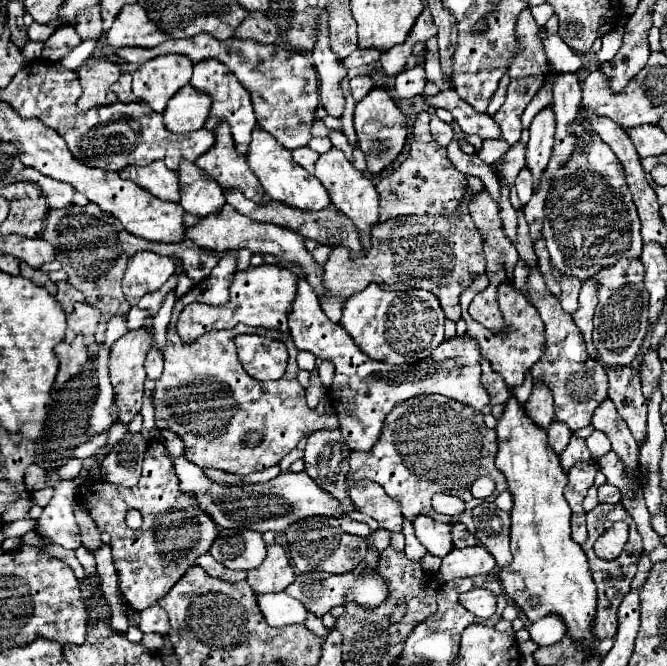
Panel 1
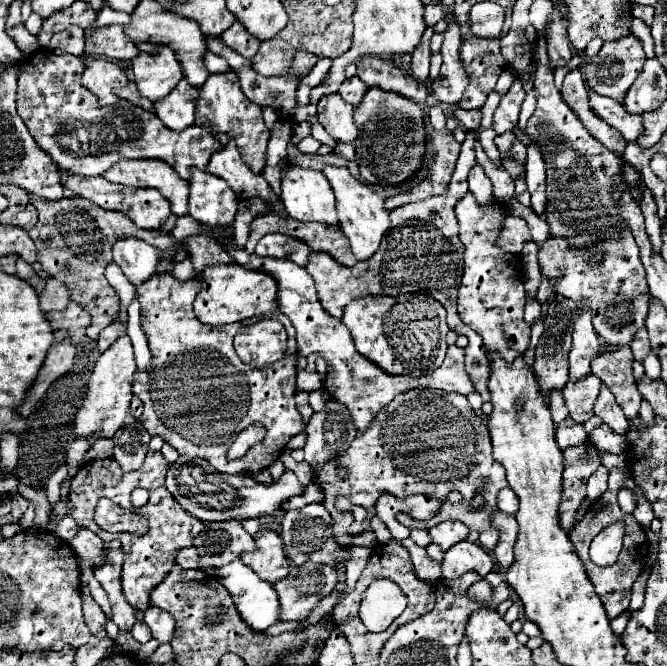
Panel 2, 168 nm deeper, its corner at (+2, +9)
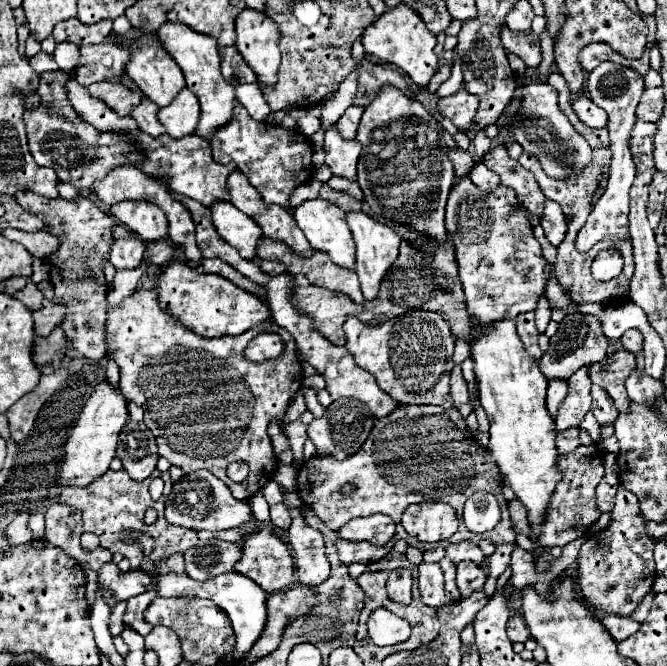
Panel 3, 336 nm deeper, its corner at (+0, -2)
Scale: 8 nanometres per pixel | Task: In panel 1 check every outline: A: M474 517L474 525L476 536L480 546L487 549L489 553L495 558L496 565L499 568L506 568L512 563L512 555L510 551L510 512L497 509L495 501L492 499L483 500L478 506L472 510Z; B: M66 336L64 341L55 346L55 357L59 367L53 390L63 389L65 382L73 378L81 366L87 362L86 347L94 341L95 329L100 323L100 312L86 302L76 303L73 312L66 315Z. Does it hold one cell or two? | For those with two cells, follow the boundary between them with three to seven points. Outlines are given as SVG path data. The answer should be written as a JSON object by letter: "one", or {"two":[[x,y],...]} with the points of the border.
{"A":"one","B":{"two":[[64,341],[68,342],[78,334],[81,334],[86,345]]}}

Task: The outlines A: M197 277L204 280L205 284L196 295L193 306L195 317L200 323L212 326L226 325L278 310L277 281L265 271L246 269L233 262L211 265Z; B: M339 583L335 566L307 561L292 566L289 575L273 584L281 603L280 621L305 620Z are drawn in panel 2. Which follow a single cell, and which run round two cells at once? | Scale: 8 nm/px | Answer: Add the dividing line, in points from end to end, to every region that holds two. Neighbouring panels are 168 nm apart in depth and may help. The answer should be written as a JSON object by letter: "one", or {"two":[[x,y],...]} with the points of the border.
{"A":"one","B":"one"}

